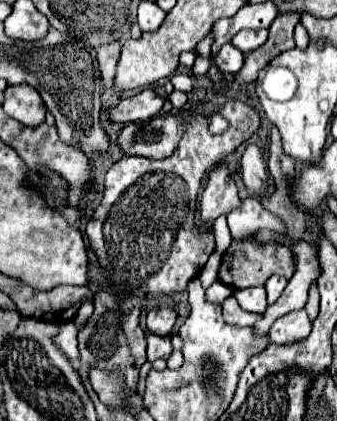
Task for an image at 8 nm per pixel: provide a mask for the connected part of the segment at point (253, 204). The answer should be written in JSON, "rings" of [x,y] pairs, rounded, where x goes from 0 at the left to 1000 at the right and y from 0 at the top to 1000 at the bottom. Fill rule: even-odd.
{"rings":[[[748,468],[718,473],[718,492],[677,511],[677,539],[694,568],[730,568],[766,544],[801,544],[819,553],[843,549],[843,530],[819,511],[789,501],[766,473]]]}

